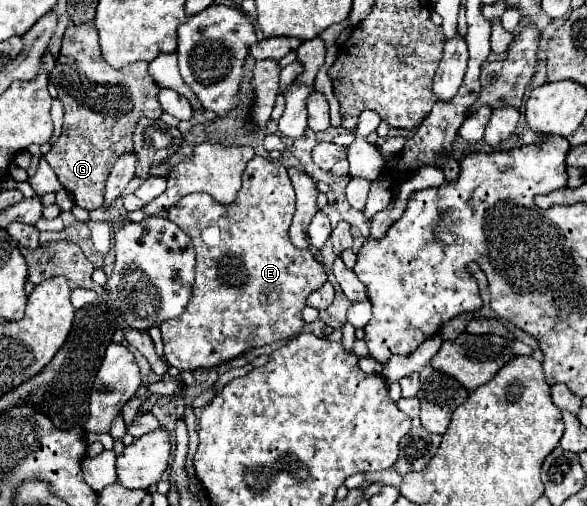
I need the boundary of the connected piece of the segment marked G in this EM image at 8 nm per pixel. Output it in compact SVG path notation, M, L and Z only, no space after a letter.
M92 22L88 24L70 24L62 38L60 56L56 60L56 68L50 74L50 82L58 90L58 98L64 104L64 128L58 142L50 148L50 152L44 156L50 168L56 172L60 184L66 192L72 194L74 202L80 208L96 210L102 206L102 190L106 184L106 178L114 166L114 162L128 152L134 152L132 134L140 118L152 118L160 120L162 106L158 102L160 86L154 82L154 78L148 74L148 62L134 62L128 68L116 70L106 64L106 60L100 54L98 44L98 32Z

